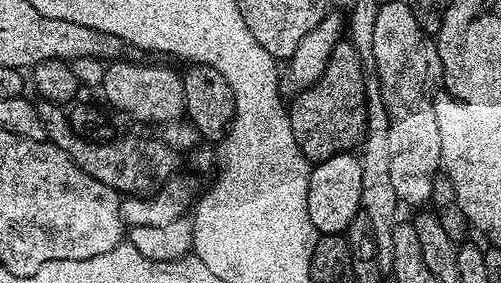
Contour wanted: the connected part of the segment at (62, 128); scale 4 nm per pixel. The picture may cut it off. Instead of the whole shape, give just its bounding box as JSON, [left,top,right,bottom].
[36,101,178,195]

